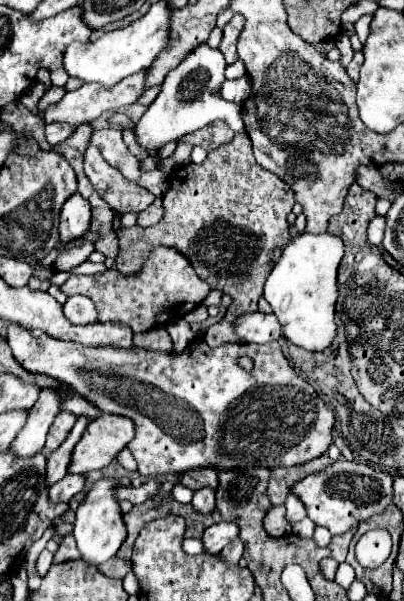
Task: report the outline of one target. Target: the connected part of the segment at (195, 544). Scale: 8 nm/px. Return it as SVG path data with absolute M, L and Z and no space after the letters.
M185 539L183 541L183 551L189 555L197 555L197 553L207 553L207 549L203 547L201 539Z

